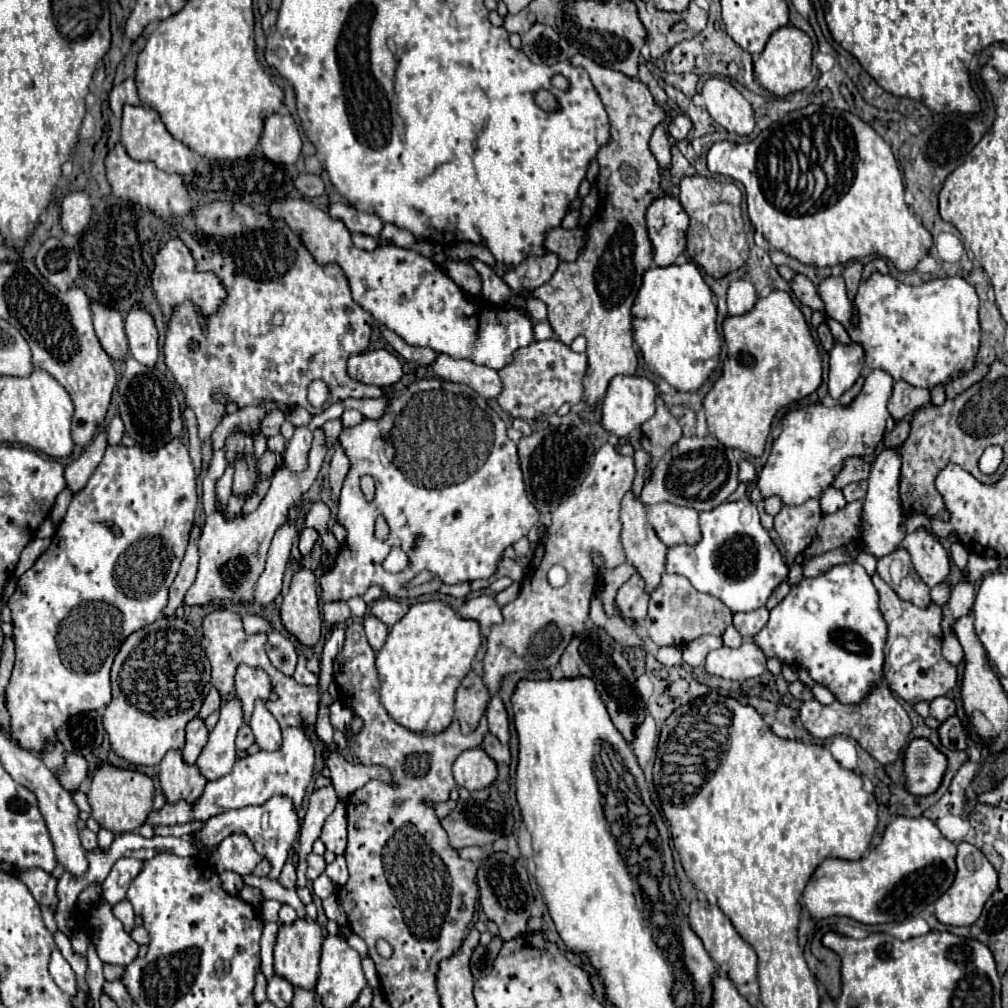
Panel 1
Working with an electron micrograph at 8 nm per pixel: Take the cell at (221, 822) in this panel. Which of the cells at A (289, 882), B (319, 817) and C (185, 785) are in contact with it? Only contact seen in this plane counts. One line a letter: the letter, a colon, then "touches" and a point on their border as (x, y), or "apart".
A: touches (281, 870)
B: touches (298, 834)
C: apart

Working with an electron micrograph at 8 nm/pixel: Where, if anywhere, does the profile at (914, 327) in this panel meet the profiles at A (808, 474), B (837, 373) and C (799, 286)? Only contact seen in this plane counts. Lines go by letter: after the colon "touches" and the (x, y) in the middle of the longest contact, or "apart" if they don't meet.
A: touches (884, 370)
B: touches (863, 350)
C: touches (821, 298)

